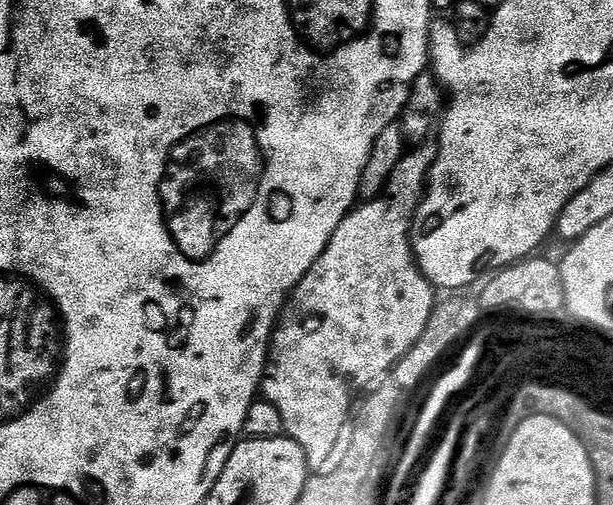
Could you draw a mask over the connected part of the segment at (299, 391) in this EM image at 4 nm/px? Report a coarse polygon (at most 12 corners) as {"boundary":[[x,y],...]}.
{"boundary":[[435,149],[404,153],[287,298],[262,400],[339,466],[355,393],[421,339],[413,226]]}

